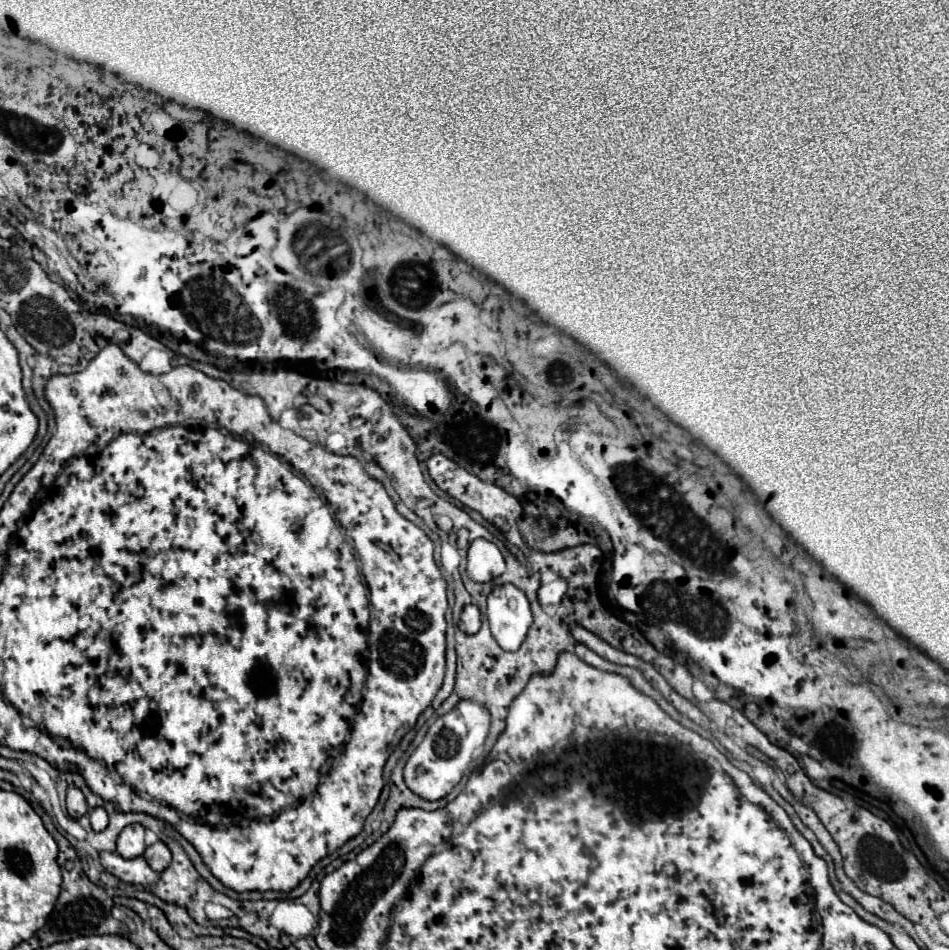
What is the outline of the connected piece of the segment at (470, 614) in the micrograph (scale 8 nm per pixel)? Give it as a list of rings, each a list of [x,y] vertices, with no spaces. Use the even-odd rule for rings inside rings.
[[[466,604],[460,614],[460,630],[466,634],[476,634],[480,630],[480,610],[474,604]]]

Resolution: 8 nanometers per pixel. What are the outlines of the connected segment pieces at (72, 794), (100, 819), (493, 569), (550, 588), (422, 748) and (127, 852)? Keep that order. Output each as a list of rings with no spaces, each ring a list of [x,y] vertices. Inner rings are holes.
[[[70,784],[68,788],[68,794],[66,794],[66,810],[72,818],[80,818],[88,812],[88,804],[86,804],[86,798],[82,794],[82,790],[74,784]]]
[[[94,808],[94,810],[90,810],[90,824],[92,824],[92,828],[94,828],[96,832],[104,830],[104,828],[108,826],[108,814],[106,814],[106,810],[104,810],[104,808]]]
[[[478,538],[468,548],[468,576],[474,582],[490,582],[506,570],[502,552],[494,542]]]
[[[556,578],[556,580],[548,582],[548,584],[542,584],[540,590],[538,590],[538,600],[540,600],[540,604],[542,604],[542,606],[560,604],[560,600],[562,600],[564,594],[566,594],[566,588],[568,588],[568,584],[566,584],[566,580],[562,580],[562,578]]]
[[[460,700],[448,714],[438,716],[428,728],[420,746],[412,752],[404,766],[404,780],[412,792],[418,792],[424,800],[440,800],[452,792],[452,788],[462,780],[468,764],[482,748],[490,728],[490,712],[484,704],[474,700]]]
[[[130,824],[126,826],[118,836],[118,854],[124,858],[136,858],[142,856],[146,850],[144,844],[144,828],[142,824]]]

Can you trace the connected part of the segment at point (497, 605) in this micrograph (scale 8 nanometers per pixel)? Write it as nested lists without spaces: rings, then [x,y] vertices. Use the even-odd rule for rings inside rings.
[[[514,584],[496,586],[488,596],[488,622],[492,636],[504,650],[518,650],[522,636],[532,626],[528,598]]]

